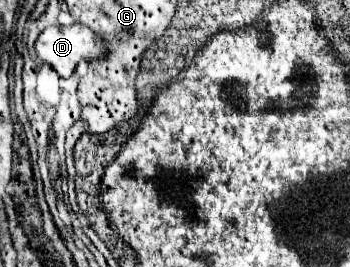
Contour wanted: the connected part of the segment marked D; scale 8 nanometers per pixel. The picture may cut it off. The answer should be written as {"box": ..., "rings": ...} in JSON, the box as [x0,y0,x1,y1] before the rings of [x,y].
{"box":[35,25,105,79],"rings":[[[83,25],[47,27],[35,41],[37,57],[67,79],[75,71],[81,59],[93,59],[105,55],[101,39],[97,39]]]}

